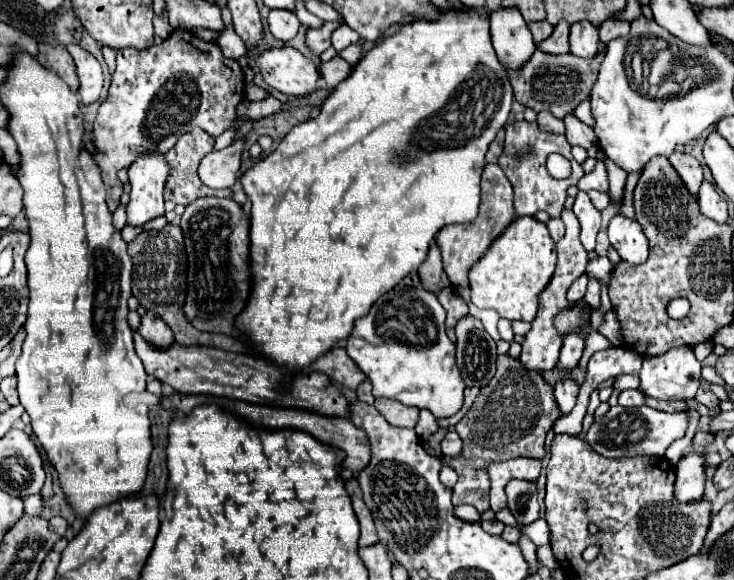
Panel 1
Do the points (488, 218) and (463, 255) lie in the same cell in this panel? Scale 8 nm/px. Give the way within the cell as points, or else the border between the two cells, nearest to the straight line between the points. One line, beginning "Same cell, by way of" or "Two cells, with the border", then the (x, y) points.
Same cell, by way of (474, 237)

